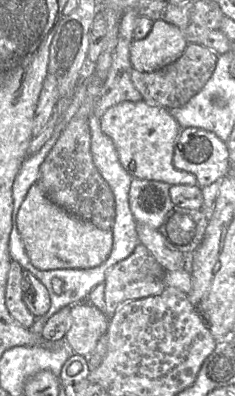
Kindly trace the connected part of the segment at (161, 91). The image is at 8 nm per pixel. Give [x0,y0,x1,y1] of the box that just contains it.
[131,43,218,110]

